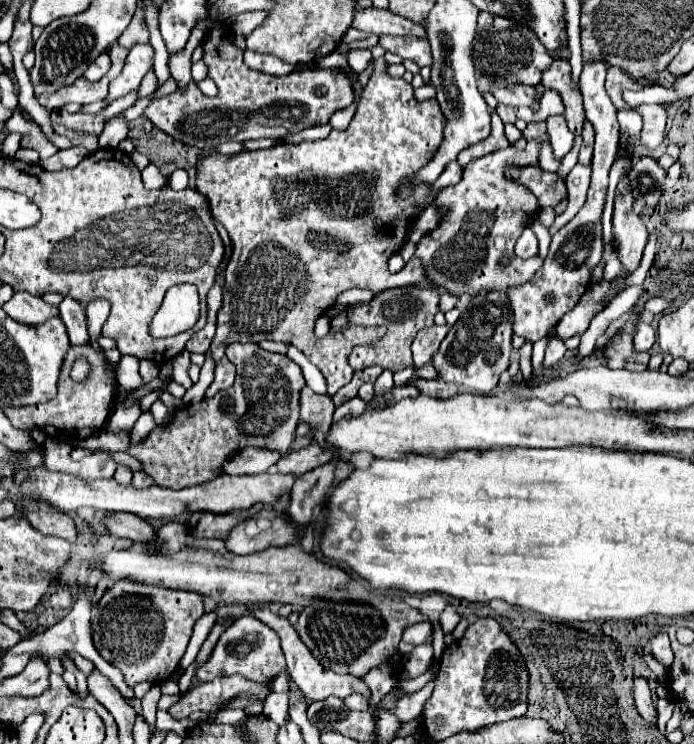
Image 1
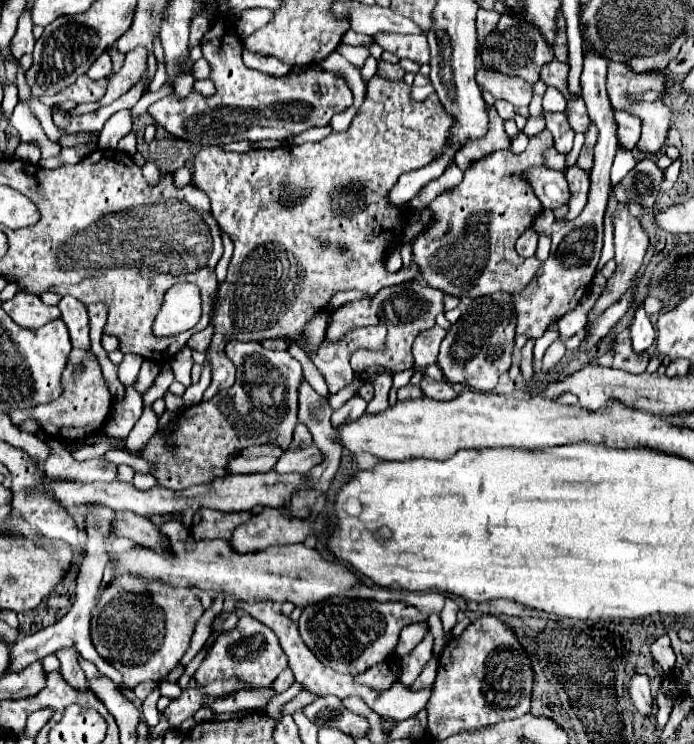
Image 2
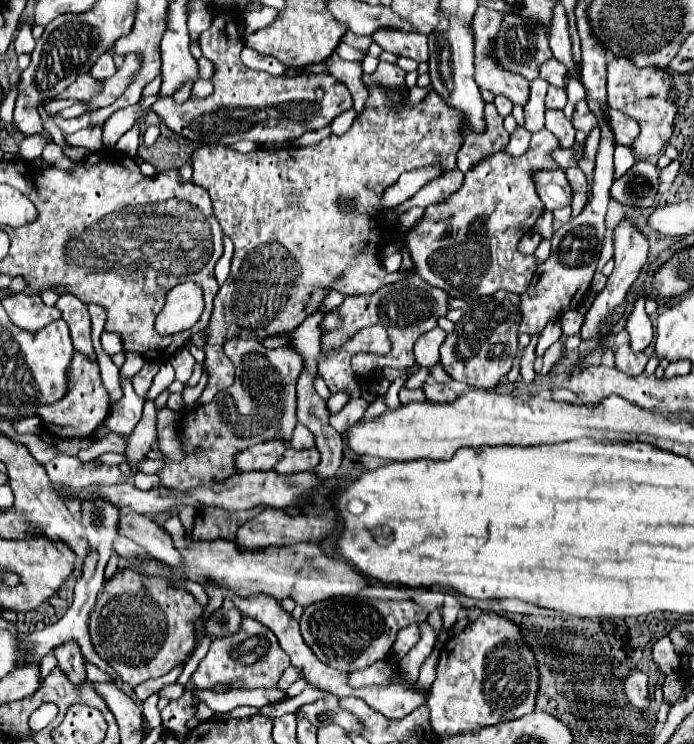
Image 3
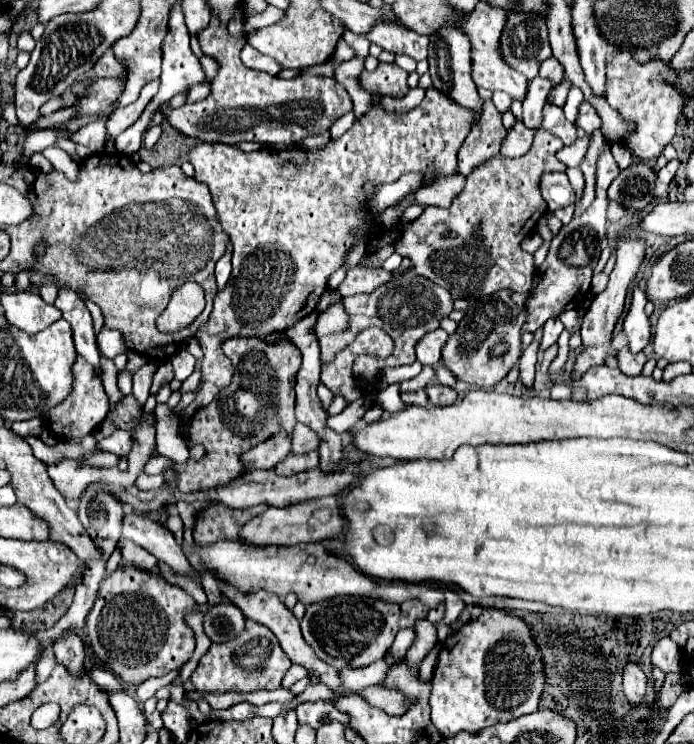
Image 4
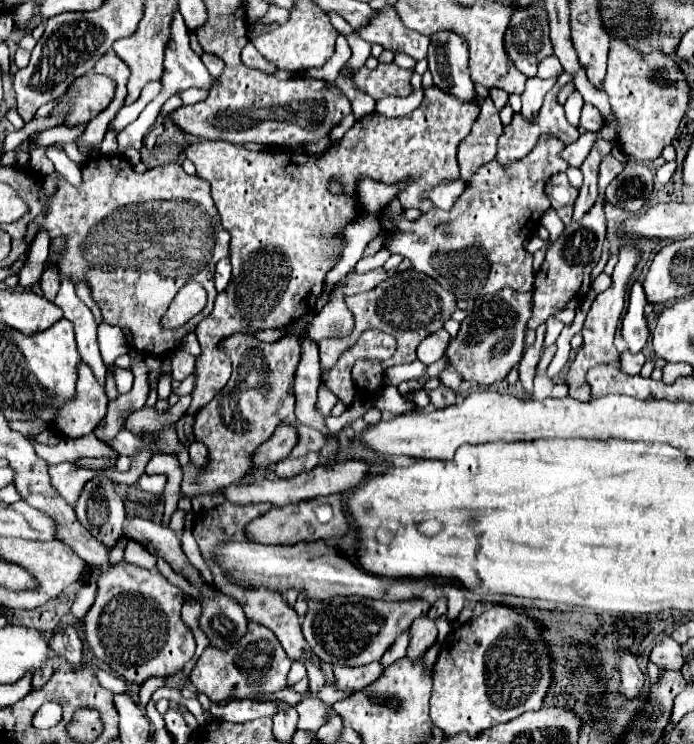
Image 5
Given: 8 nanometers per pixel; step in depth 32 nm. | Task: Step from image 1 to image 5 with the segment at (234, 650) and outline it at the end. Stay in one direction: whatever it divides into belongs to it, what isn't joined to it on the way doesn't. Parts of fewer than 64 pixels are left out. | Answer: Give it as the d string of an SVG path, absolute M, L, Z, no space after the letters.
M250 622L248 624L248 632L244 636L244 640L240 640L240 644L236 644L236 648L230 648L228 652L220 652L212 646L208 646L202 656L198 658L194 670L190 672L190 680L192 684L206 692L206 696L214 702L220 704L224 700L252 700L252 698L260 698L278 690L286 690L288 686L288 670L292 660L286 656L284 648L280 648L280 642L276 640L276 636L272 636L272 630L264 628L262 624Z

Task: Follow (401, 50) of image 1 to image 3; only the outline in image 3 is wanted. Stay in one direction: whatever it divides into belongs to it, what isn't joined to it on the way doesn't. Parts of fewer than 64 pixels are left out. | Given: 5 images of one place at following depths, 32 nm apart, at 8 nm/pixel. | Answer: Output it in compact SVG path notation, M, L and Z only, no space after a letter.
M380 28L370 36L378 46L396 56L408 56L416 62L428 60L428 37L416 32L402 32L394 28Z

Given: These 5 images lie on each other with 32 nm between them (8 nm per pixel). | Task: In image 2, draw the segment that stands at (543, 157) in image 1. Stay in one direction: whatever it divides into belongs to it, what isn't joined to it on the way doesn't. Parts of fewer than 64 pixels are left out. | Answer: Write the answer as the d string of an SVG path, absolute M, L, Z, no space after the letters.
M552 148L548 152L548 156L544 156L544 158L548 158L548 168L552 168L552 170L566 170L566 158L568 158L568 154L560 154L560 152L556 152Z

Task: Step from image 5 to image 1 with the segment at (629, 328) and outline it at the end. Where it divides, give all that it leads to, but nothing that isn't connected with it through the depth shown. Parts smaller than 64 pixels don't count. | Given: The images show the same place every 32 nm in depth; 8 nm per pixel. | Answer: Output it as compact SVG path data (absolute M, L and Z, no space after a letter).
M638 314L638 322L634 326L634 350L646 352L652 348L654 340L656 340L656 332L654 332L652 324L648 324L644 320L644 314Z

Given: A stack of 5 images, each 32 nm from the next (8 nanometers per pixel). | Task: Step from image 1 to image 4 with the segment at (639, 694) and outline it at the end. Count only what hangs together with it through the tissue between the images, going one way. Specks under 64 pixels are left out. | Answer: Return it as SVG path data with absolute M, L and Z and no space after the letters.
M626 660L624 672L622 672L622 682L624 682L624 694L630 702L642 702L644 690L646 690L646 674L638 668L634 660Z

